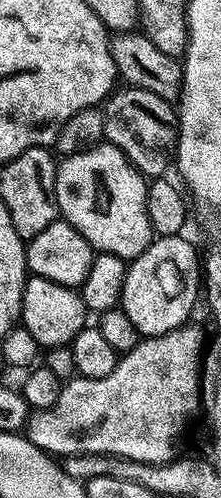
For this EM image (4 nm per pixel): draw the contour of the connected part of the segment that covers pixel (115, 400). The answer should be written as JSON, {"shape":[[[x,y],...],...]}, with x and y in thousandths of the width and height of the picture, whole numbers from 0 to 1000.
{"shape":[[[864,649],[824,653],[819,659],[765,665],[747,673],[647,677],[620,689],[620,697],[602,697],[602,705],[543,715],[538,725],[511,737],[511,745],[493,745],[493,753],[475,753],[475,761],[403,761],[398,757],[362,757],[353,753],[326,757],[317,765],[281,775],[271,799],[235,813],[231,821],[181,821],[127,835],[113,855],[122,884],[145,886],[199,910],[244,914],[267,922],[344,918],[371,910],[475,910],[489,918],[561,918],[606,926],[652,926],[679,934],[747,934],[760,926],[796,924],[801,912],[814,908],[814,904],[805,906],[810,884],[824,882],[828,867],[842,865],[846,851],[864,845],[864,835],[878,829],[887,835],[910,821],[910,711],[928,701],[928,677],[919,685],[914,665],[878,661],[873,653]]]}

